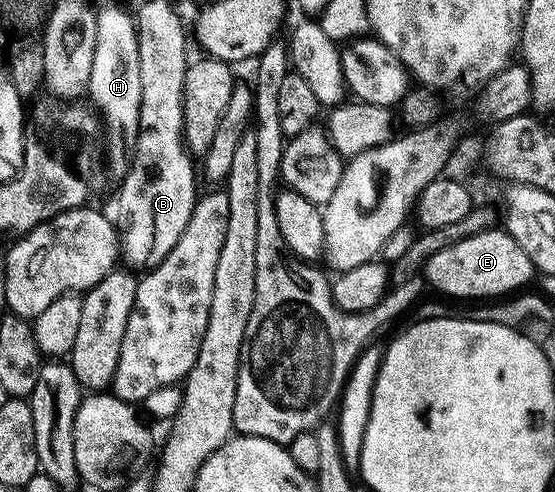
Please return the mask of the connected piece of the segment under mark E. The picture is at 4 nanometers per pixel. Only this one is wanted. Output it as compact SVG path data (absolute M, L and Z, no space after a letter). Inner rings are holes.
M505 229L482 231L465 237L441 253L433 253L427 259L425 279L440 291L440 296L455 301L491 301L496 297L507 297L518 292L533 276L533 268L525 249L513 241ZM431 282L431 283L430 283ZM452 295L452 296L451 296Z

